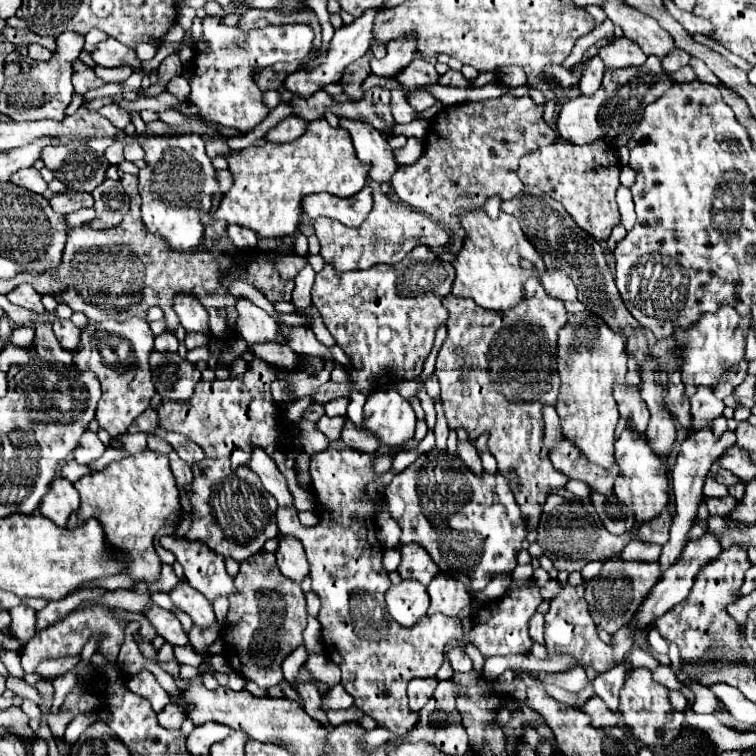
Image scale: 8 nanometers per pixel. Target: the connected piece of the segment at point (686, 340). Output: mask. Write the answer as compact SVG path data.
M722 306L718 314L704 314L698 320L698 326L694 330L676 330L674 340L682 342L676 346L682 352L682 382L686 386L684 396L690 398L696 394L698 386L708 386L714 390L726 374L726 364L732 364L732 370L738 370L738 364L744 360L744 336L750 326L748 318L738 318L736 310L730 306Z

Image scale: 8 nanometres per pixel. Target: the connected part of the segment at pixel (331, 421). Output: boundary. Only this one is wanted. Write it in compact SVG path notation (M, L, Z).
M324 414L324 416L316 422L316 426L318 426L330 440L336 440L338 434L342 432L342 428L344 428L344 422L346 422L346 416L328 416L328 414Z

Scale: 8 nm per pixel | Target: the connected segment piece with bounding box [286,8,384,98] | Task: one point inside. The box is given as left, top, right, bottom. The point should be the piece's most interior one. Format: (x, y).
(352, 42)

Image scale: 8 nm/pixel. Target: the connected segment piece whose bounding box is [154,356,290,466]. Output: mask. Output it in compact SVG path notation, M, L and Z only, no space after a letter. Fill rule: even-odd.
M252 356L252 360L246 364L246 372L236 376L236 378L228 378L228 380L214 380L214 382L198 382L194 388L194 394L190 398L190 402L174 402L174 400L166 400L166 398L154 398L154 408L160 416L160 426L172 432L180 432L184 436L188 436L192 442L196 442L208 458L228 458L232 462L232 466L242 466L250 462L250 454L254 452L254 446L262 448L266 454L274 456L282 446L286 446L288 442L288 432L282 430L284 422L280 420L280 412L276 402L270 396L270 384L278 380L276 372L286 372L284 368L278 368L274 364L268 364L266 360Z

